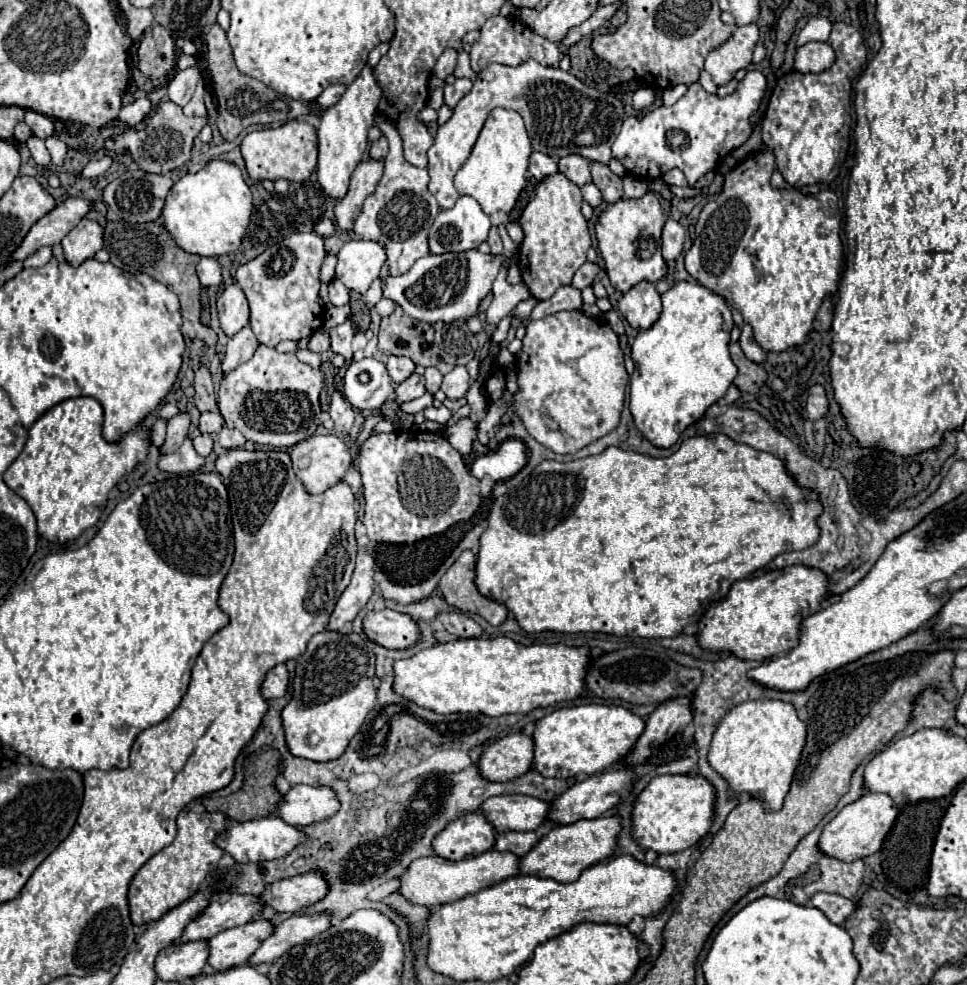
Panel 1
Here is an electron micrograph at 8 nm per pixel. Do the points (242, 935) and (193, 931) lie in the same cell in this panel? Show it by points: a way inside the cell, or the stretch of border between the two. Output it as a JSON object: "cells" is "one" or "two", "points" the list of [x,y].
{"cells":"two","points":[[207,941],[213,938],[213,936],[219,934],[219,932],[224,932],[229,928],[243,926],[243,924],[247,924],[247,922],[253,920]]}

